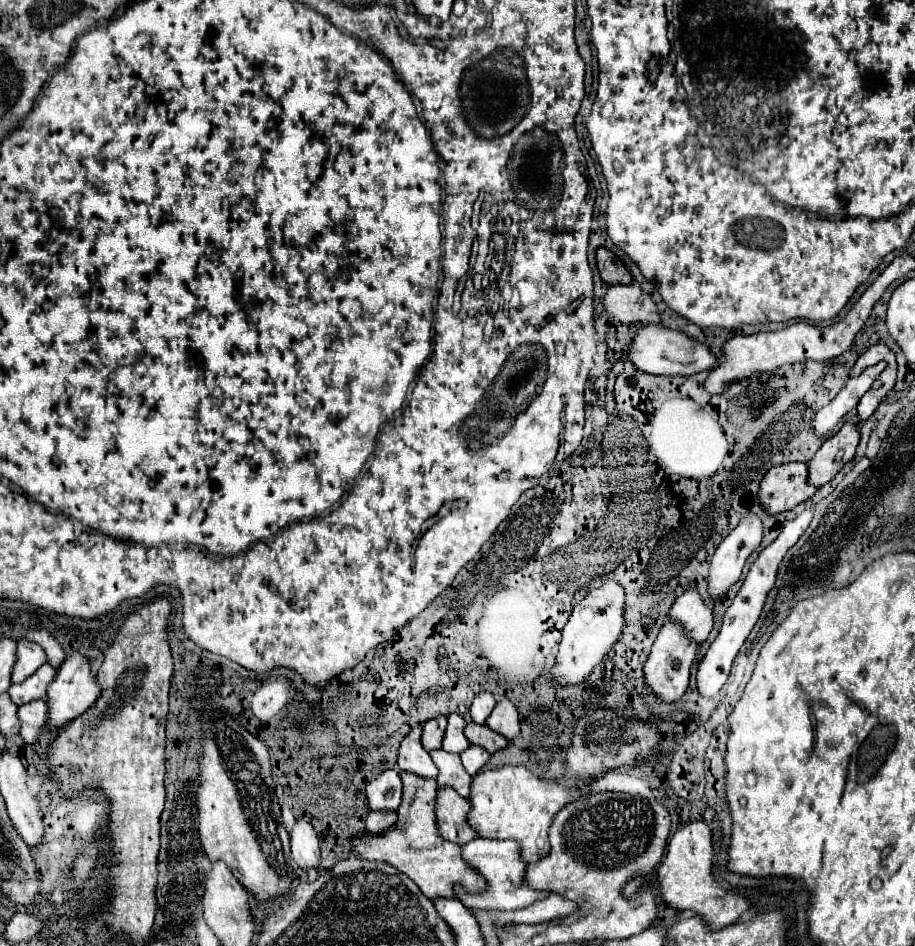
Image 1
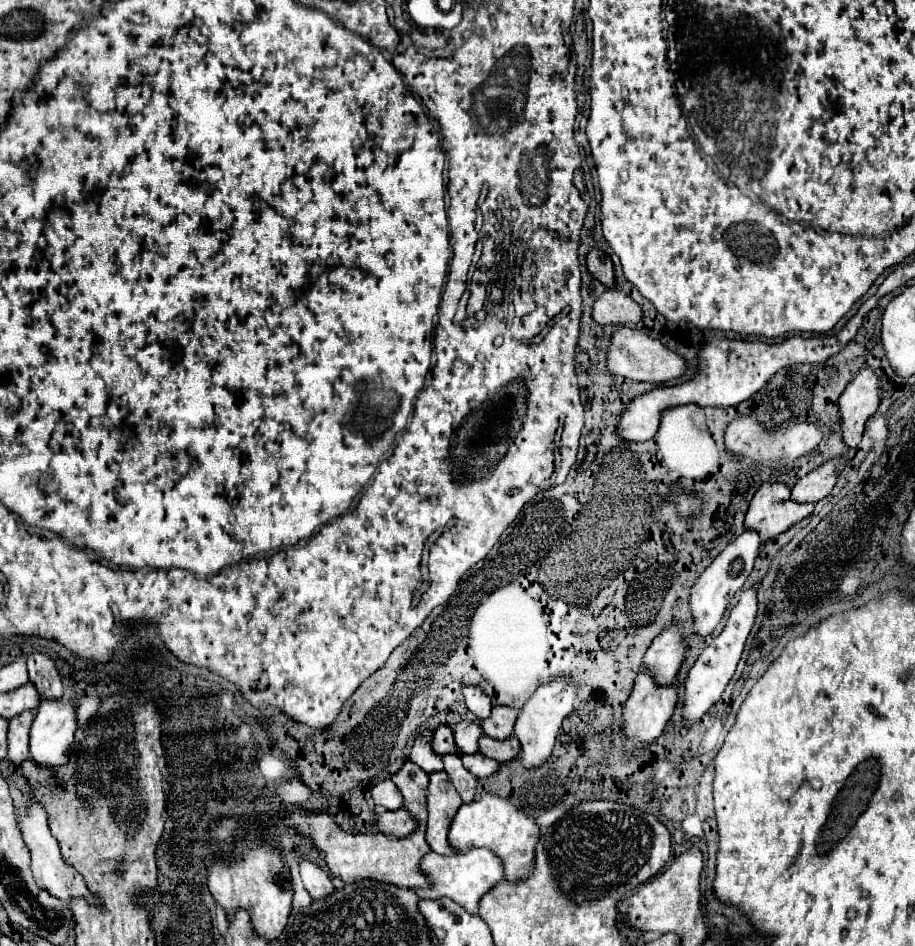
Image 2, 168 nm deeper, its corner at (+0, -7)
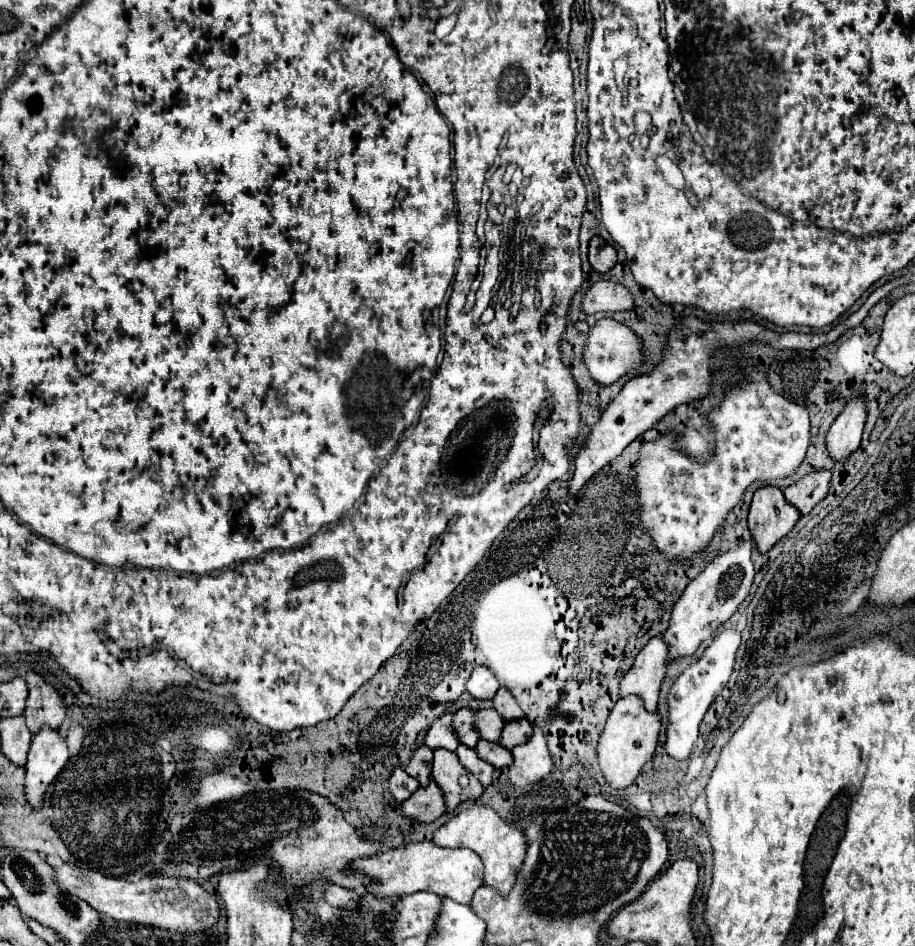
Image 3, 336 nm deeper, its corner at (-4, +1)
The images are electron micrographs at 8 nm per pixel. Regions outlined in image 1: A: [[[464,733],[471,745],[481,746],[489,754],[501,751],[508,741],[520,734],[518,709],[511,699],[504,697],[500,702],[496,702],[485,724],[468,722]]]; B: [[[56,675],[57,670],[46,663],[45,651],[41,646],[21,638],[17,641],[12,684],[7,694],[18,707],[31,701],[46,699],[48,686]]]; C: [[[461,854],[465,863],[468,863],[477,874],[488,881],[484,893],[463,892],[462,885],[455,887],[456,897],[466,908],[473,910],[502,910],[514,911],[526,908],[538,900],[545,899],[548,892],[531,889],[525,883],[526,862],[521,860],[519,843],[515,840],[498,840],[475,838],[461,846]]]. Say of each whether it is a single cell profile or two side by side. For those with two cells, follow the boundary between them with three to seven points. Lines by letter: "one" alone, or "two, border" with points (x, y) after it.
A: two, border (484, 724), (495, 732), (501, 733), (508, 740)
B: two, border (45, 663), (24, 680), (12, 683)
C: one

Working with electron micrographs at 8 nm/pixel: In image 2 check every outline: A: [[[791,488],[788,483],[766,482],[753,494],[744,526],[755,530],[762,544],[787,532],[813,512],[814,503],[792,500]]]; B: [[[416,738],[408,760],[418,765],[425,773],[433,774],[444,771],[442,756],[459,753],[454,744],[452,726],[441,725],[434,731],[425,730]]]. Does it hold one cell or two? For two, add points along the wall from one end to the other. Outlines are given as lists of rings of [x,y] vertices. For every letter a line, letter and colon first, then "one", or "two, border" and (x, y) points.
A: one
B: two, border (432, 731), (430, 746), (441, 756)

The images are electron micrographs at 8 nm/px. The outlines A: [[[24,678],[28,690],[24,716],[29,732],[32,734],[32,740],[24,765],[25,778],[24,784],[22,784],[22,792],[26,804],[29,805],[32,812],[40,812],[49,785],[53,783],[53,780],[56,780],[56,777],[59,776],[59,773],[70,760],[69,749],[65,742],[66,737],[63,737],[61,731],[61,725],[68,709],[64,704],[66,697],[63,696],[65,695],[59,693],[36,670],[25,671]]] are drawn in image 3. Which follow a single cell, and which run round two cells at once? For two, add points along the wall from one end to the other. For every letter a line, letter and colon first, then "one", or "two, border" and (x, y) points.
A: two, border (60, 730), (44, 727), (32, 735)

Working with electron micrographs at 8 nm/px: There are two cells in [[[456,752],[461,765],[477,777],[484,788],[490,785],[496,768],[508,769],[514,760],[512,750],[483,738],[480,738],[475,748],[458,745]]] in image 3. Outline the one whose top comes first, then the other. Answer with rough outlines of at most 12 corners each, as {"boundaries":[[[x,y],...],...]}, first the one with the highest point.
{"boundaries":[[[480,738],[475,750],[496,768],[508,769],[512,750]],[[458,745],[461,765],[487,788],[496,767],[482,759],[475,748]]]}

